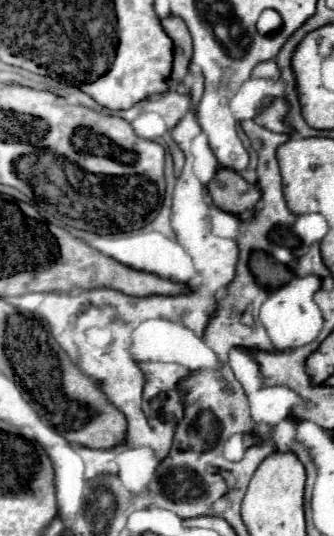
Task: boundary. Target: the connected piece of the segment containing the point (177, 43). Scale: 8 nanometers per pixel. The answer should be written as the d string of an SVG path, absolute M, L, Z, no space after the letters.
M166 17L162 19L162 27L166 35L174 43L174 61L172 61L172 73L170 79L174 83L180 83L188 73L188 63L192 59L192 37L188 33L186 23L180 17Z

